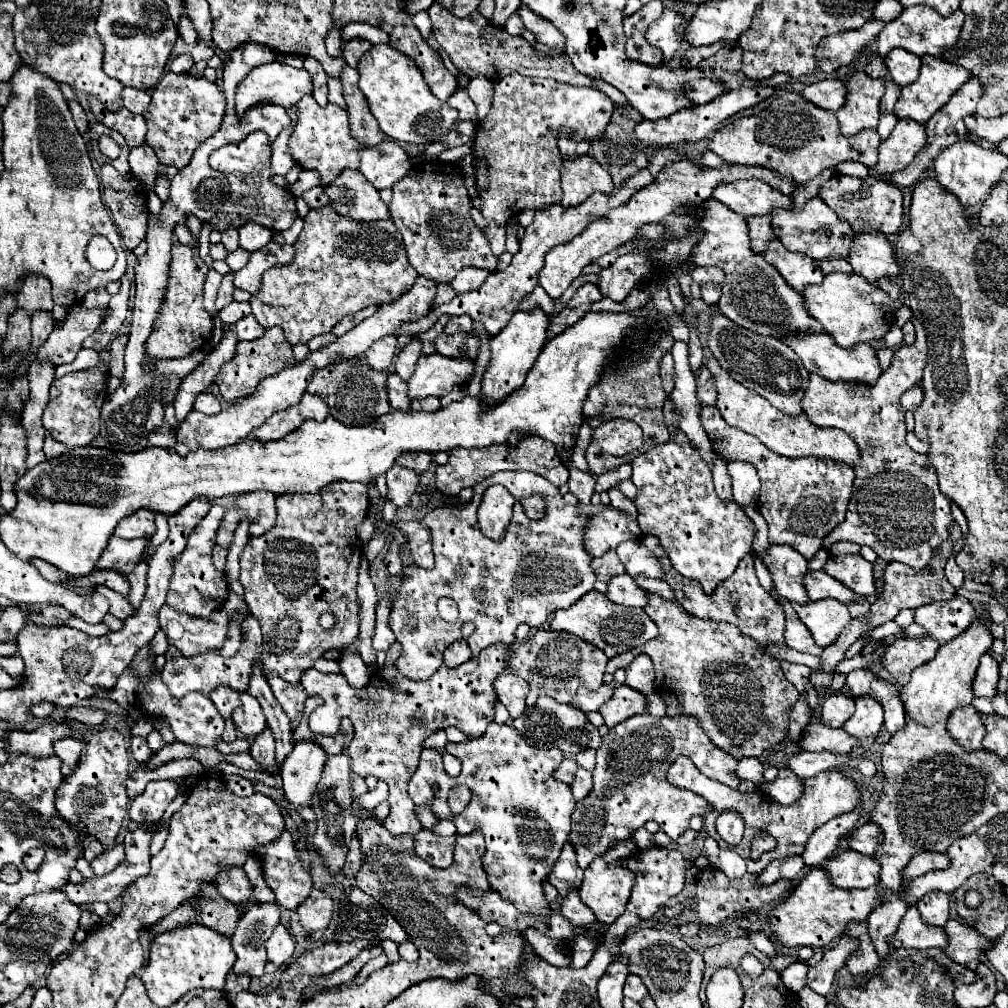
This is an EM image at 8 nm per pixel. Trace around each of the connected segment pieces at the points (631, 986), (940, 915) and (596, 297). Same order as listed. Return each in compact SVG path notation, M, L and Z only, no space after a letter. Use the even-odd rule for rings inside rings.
M630 975L624 985L624 997L630 997L634 1001L642 1001L646 995L648 995L648 991L642 985L642 979L638 975Z
M928 893L918 901L916 907L926 925L944 927L950 915L950 897L946 893Z
M586 283L586 285L582 285L582 287L576 291L576 295L570 299L568 309L576 309L576 307L580 307L580 305L584 305L584 303L596 303L596 301L600 301L600 299L602 299L602 297L600 297L600 291L596 289L596 285Z

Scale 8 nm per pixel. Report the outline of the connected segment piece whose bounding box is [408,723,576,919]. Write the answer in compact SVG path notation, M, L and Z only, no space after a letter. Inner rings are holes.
M490 723L486 729L486 735L480 737L480 741L466 741L458 745L446 743L444 751L448 751L450 755L462 761L462 773L458 777L446 775L444 765L442 765L442 753L434 749L424 749L420 755L420 765L408 785L408 793L412 801L416 805L432 807L432 813L438 819L452 819L456 825L456 835L466 835L474 829L482 829L486 837L486 851L482 857L482 867L488 875L492 889L504 895L504 901L512 901L520 913L542 915L546 919L550 913L550 905L546 901L542 883L548 879L552 865L556 863L560 855L562 845L568 841L570 815L576 805L570 787L554 777L562 761L562 751L560 749L534 749L520 737L520 733L516 733L512 725L506 725L506 723L504 725ZM434 783L438 785L438 791L432 789ZM452 785L466 785L472 791L472 801L456 817L450 813L448 803L446 803L446 797Z

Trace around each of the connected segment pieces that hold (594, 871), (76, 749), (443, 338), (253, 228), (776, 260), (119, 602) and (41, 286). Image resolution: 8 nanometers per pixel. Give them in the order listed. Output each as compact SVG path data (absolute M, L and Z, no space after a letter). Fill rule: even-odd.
M596 857L588 869L584 869L578 895L600 923L612 925L624 913L630 889L632 873L628 873L628 869L618 863L604 863L602 857Z
M64 737L64 739L54 741L54 751L62 759L62 773L64 775L68 775L68 773L72 773L72 769L76 769L76 761L78 761L82 749L84 749L84 743L78 739L72 739L72 737Z
M442 333L442 335L438 335L438 337L434 339L434 347L436 347L436 353L440 353L440 355L458 357L458 347L460 347L460 345L466 345L468 351L472 353L472 357L476 357L476 355L478 355L478 345L476 345L476 341L478 341L478 337L472 335L472 333L468 333L468 335L464 335L464 333L444 335L444 333Z
M244 225L239 229L239 246L250 253L268 245L270 239L272 233L268 233L268 229L260 229L260 225Z
M772 239L766 245L766 249L762 251L762 257L772 267L776 267L778 273L784 277L784 281L796 291L804 289L804 285L820 283L824 277L816 261L812 261L810 257L804 257L802 253L788 253L784 245L780 245L780 241L776 239Z
M100 587L100 589L94 589L94 591L104 593L104 595L108 597L108 601L110 601L110 613L112 613L116 619L126 621L128 617L132 617L132 615L136 613L136 609L130 605L130 601L124 599L124 597L120 597L116 591L112 591L112 589L108 589L108 587Z
M24 277L24 285L16 297L18 309L26 311L28 315L36 311L52 311L52 295L48 279L44 277Z

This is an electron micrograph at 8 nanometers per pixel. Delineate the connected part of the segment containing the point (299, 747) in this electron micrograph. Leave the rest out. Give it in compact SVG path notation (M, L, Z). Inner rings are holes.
M308 739L308 741L296 741L294 751L284 761L282 767L284 793L290 803L290 815L300 827L304 827L306 823L298 815L298 809L310 805L310 797L316 789L316 783L320 781L326 759L328 755L324 753L324 749Z

